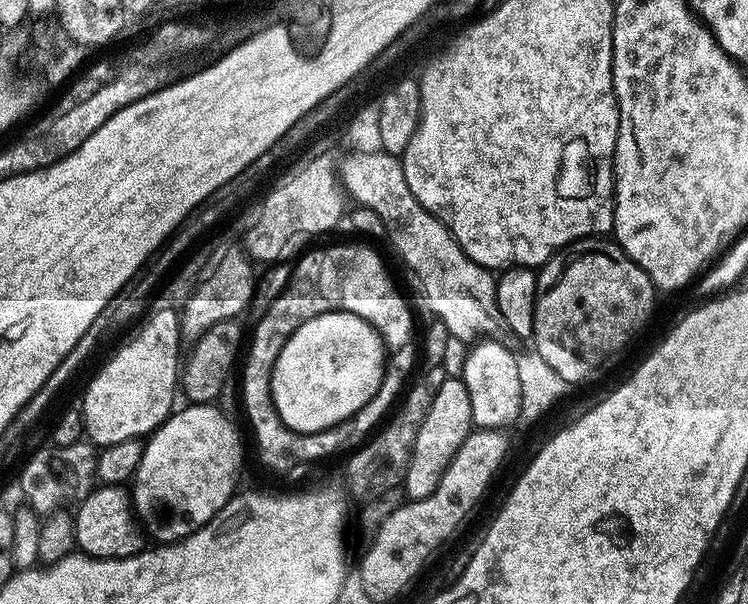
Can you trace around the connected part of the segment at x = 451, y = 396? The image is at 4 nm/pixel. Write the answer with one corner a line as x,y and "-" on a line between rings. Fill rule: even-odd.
446,378
442,386
438,386
438,394
434,394
434,402
430,402
430,410
426,410
426,418
422,418
422,426
414,438
412,457
402,485
403,491
408,491
408,500
421,500
434,494
454,454
458,454
462,442
466,442
473,430
469,391
462,379

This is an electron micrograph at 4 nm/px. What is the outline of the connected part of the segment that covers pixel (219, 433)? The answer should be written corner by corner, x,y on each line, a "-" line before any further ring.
189,403
187,407
181,412
180,409
173,411
172,415
147,437
136,467
134,483
130,488
134,510
147,535
157,536
157,541
160,542
185,540
190,533
197,532
204,524
209,524
228,505
228,501
237,495
236,479
239,478
240,467
244,464
244,448
240,445
240,436
236,433
235,426
216,406

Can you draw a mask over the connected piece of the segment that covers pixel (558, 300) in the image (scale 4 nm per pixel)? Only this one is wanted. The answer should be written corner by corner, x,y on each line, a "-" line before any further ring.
585,238
582,240
575,240
572,244
567,244
565,248
561,248
560,251
555,252
551,258
549,258
547,264
543,265
539,269
536,278
536,305
534,306
534,326
532,327
531,339
536,340
534,344
534,350
541,356
542,360
547,363
552,370
556,370
562,378
569,382
575,382
575,380
584,380
600,363
603,362
607,356
612,356
648,319
652,316
652,307
656,304
656,295
658,295
658,289
653,284
652,279
642,271
636,263
627,256
615,239
612,238

